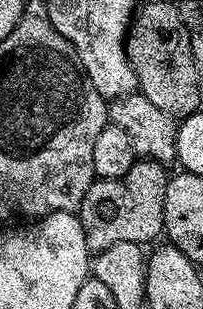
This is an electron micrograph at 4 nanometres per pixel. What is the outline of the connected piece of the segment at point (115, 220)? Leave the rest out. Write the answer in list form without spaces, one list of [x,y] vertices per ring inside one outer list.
[[[138,158],[131,169],[123,173],[123,177],[94,178],[83,197],[79,212],[90,252],[111,249],[111,245],[120,245],[123,241],[149,245],[154,242],[152,239],[156,235],[160,236],[164,232],[163,197],[167,197],[170,181],[170,176],[165,175],[165,171],[166,168],[153,159]]]

